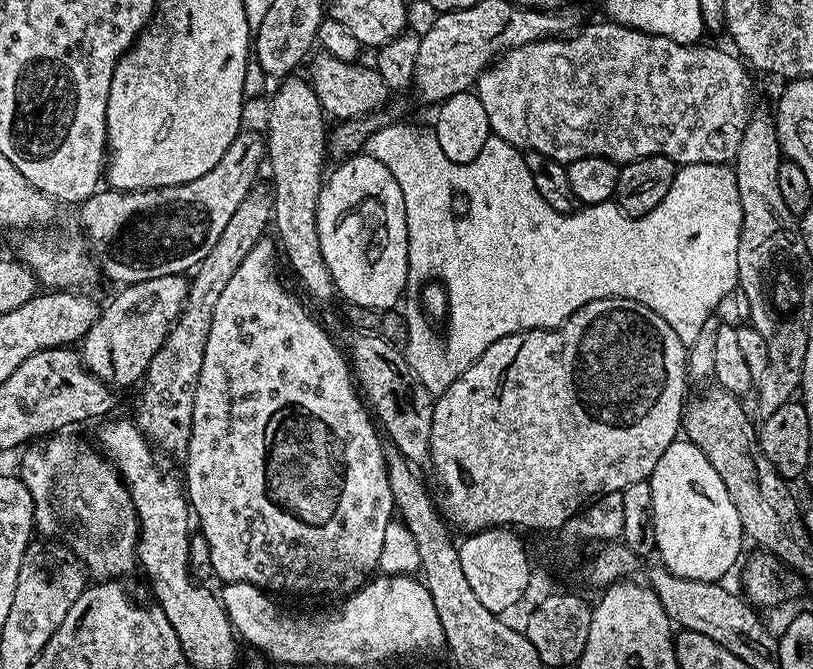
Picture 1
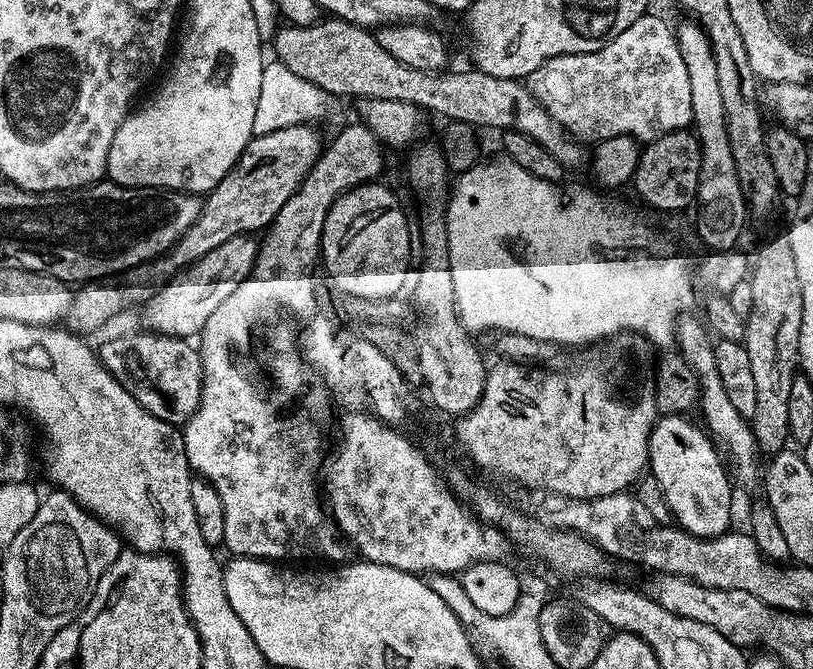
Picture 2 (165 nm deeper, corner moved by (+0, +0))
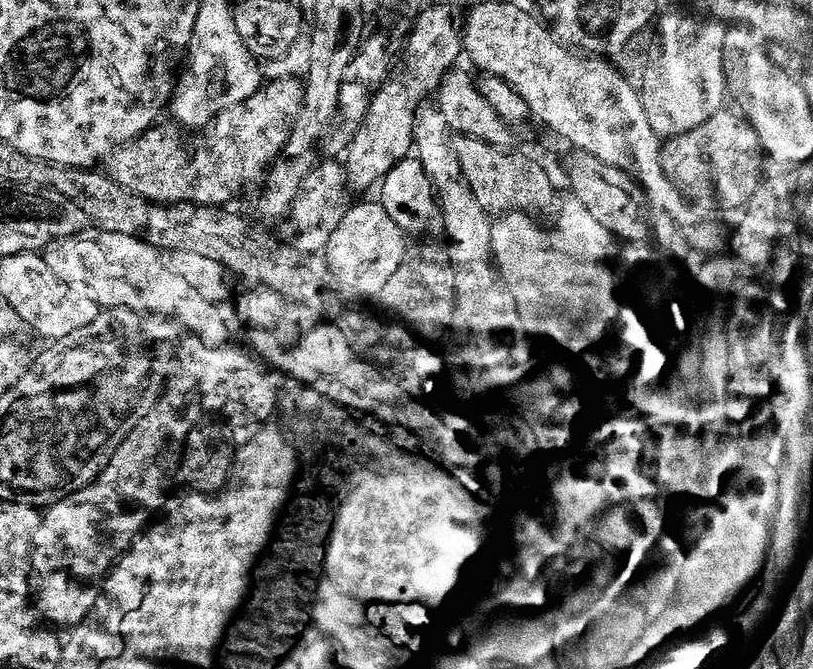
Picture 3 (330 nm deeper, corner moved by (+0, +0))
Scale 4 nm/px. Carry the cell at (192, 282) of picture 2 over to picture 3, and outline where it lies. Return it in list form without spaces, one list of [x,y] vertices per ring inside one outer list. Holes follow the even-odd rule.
[[[324,158],[313,164],[300,187],[300,193],[294,198],[290,210],[279,221],[279,239],[294,250],[323,253],[330,242],[330,234],[338,228],[342,215],[350,207],[347,180],[344,166],[339,159]]]

